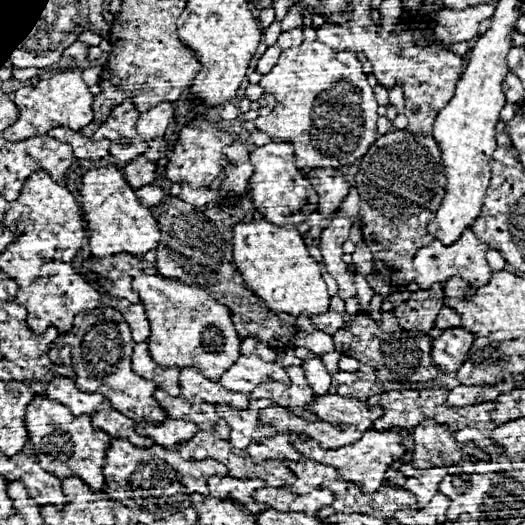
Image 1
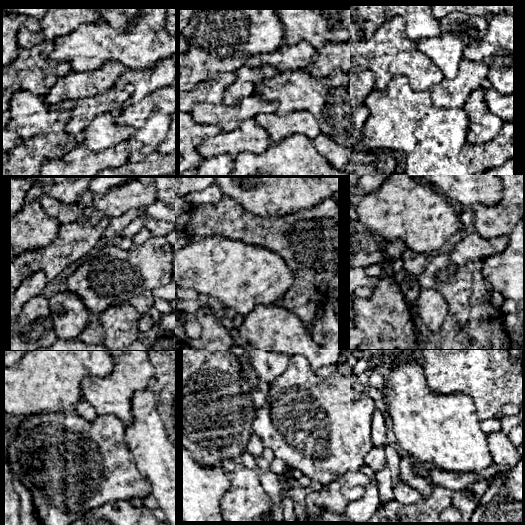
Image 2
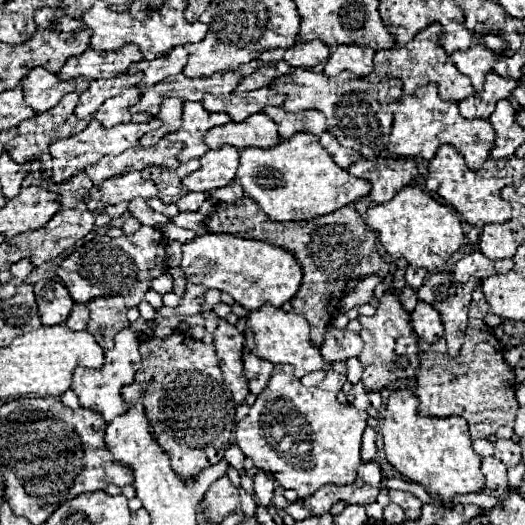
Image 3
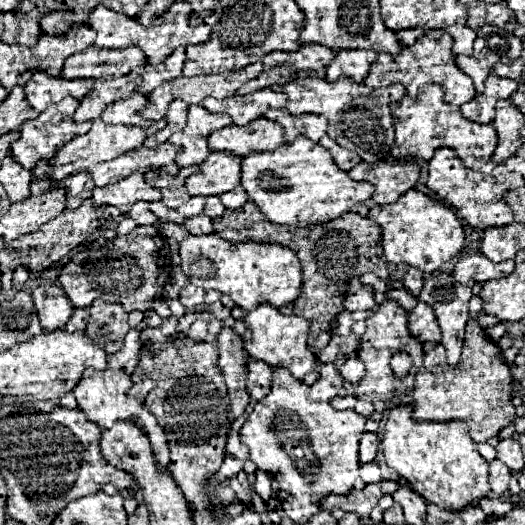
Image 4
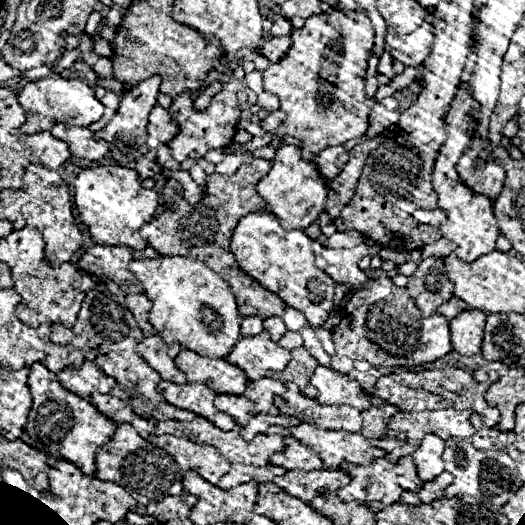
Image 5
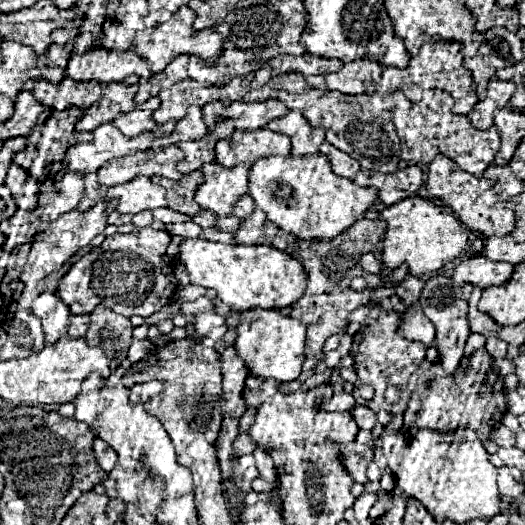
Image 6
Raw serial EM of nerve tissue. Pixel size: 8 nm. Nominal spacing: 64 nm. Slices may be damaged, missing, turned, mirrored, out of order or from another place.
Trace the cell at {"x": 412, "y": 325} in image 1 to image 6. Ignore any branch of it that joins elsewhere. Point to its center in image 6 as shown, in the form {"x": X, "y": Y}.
{"x": 112, "y": 333}

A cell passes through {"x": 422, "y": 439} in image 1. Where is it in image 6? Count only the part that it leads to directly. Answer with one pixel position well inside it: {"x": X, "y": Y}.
{"x": 59, "y": 197}

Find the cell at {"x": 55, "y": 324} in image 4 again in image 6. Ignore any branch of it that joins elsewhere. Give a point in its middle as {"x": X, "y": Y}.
{"x": 55, "y": 316}

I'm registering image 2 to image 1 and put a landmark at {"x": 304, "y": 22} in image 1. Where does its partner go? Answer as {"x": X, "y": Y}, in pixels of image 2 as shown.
{"x": 372, "y": 476}

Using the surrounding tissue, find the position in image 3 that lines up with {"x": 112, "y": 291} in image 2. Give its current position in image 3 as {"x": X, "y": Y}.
{"x": 100, "y": 277}

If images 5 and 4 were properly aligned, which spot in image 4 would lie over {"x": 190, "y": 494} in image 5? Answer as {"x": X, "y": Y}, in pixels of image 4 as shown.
{"x": 203, "y": 27}

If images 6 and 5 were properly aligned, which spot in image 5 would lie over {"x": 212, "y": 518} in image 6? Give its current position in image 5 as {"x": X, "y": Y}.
{"x": 439, "y": 71}

